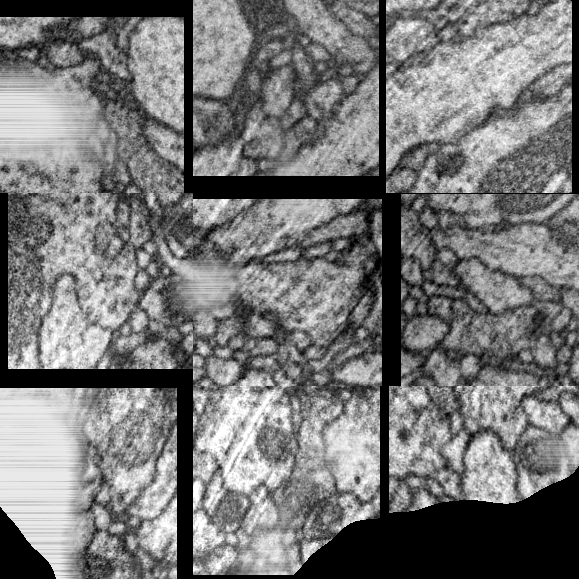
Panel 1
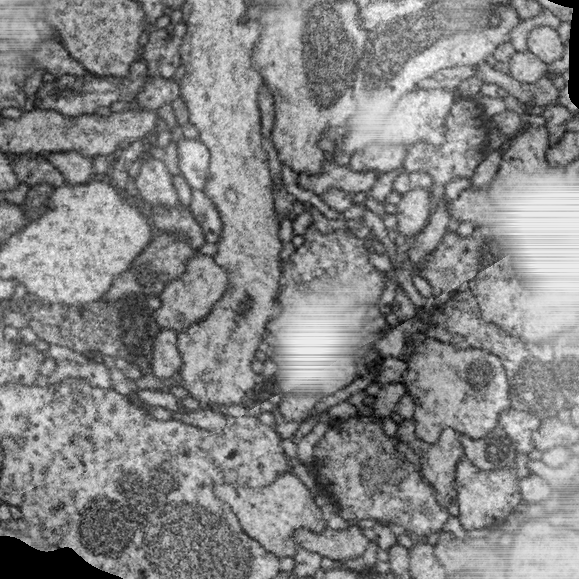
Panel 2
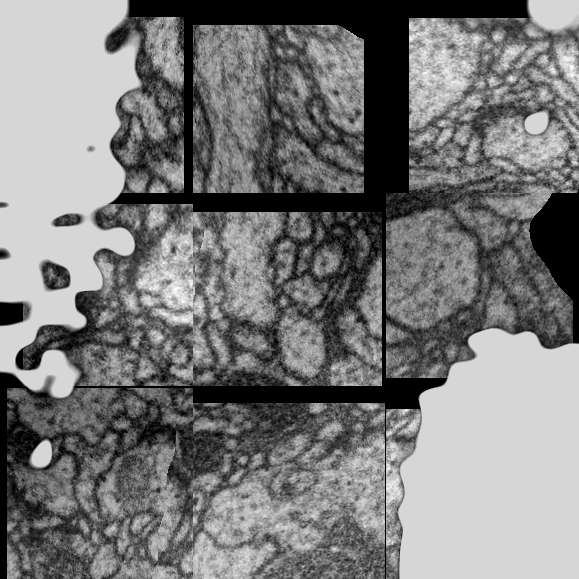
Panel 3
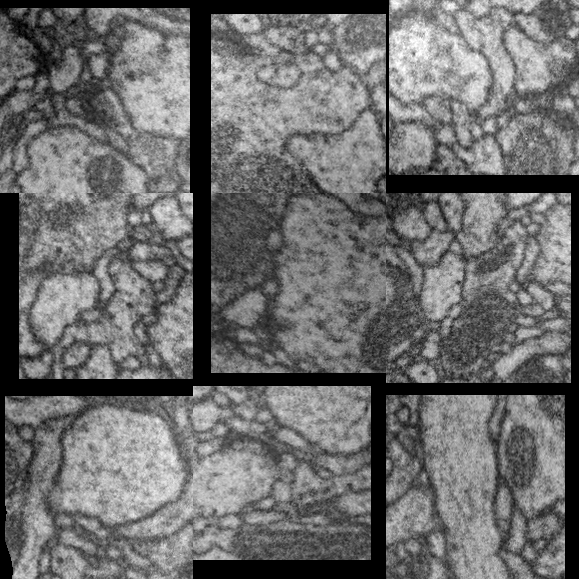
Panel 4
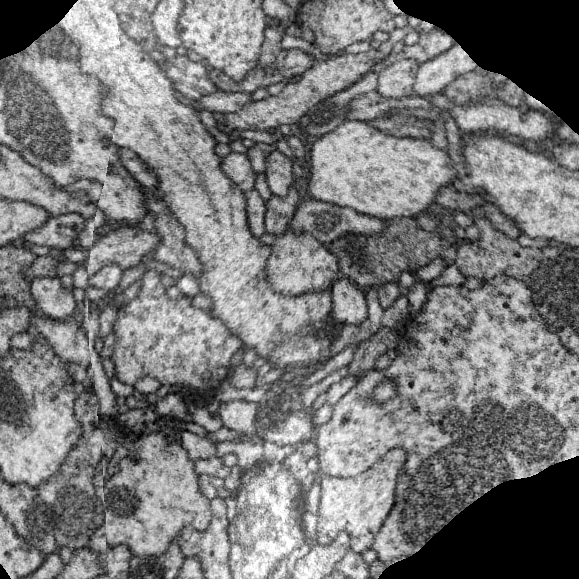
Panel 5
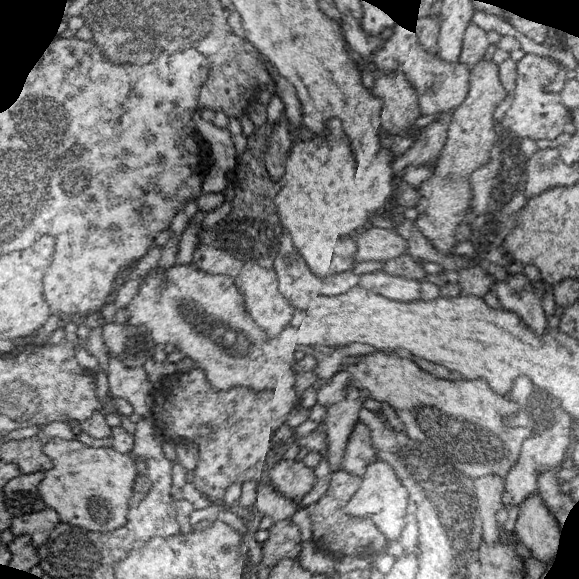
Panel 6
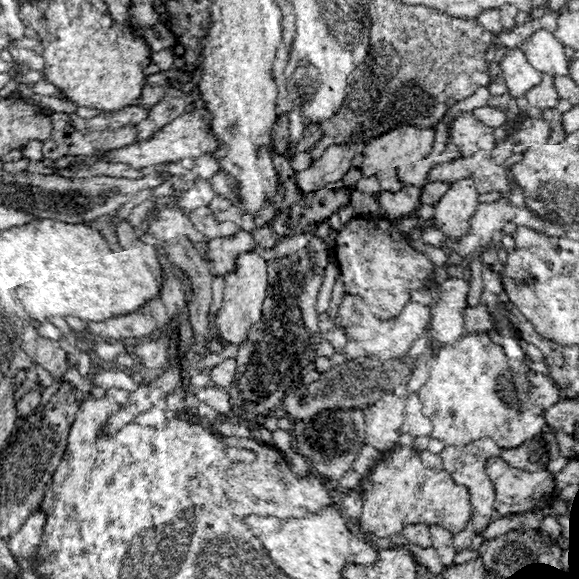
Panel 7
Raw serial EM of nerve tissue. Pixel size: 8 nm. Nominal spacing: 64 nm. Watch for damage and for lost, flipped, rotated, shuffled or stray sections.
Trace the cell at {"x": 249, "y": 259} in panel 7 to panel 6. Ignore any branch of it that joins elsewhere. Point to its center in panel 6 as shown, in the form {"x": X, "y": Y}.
{"x": 259, "y": 287}

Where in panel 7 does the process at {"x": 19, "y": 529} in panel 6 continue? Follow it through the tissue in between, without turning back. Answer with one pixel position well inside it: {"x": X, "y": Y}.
{"x": 564, "y": 416}

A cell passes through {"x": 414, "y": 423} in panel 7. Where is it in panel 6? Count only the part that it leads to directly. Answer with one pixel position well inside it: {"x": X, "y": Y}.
{"x": 96, "y": 429}

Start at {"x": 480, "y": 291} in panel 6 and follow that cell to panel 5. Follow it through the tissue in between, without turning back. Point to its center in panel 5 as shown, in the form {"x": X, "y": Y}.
{"x": 222, "y": 103}

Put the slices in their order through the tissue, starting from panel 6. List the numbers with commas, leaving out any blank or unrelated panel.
6, 2, 5, 1, 3, 4, 7

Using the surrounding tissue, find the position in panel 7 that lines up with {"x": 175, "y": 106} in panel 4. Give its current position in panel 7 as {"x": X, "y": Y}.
{"x": 575, "y": 307}

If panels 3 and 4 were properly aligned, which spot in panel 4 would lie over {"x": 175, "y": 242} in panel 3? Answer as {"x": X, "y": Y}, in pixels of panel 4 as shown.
{"x": 2, "y": 29}

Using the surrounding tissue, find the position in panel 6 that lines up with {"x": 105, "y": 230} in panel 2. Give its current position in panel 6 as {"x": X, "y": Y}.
{"x": 330, "y": 231}

